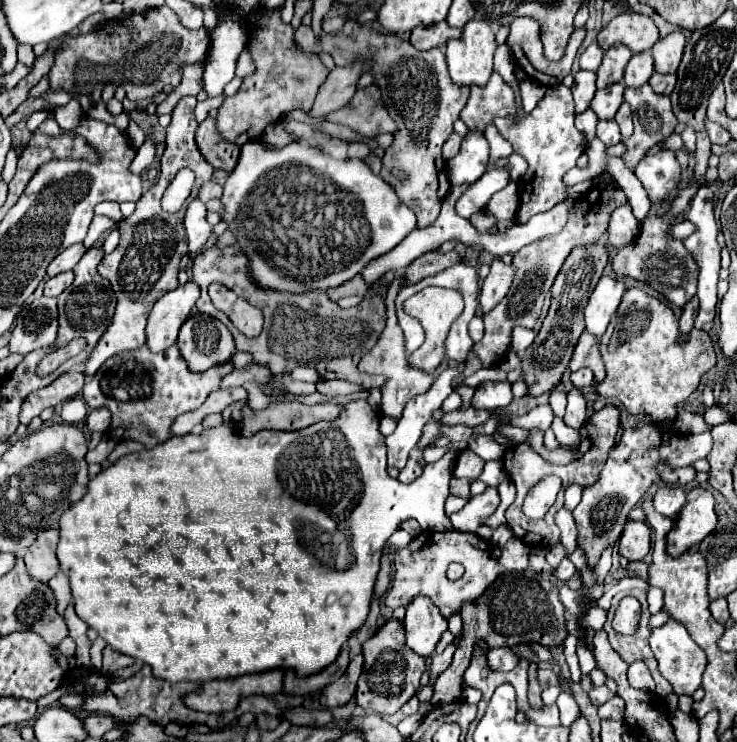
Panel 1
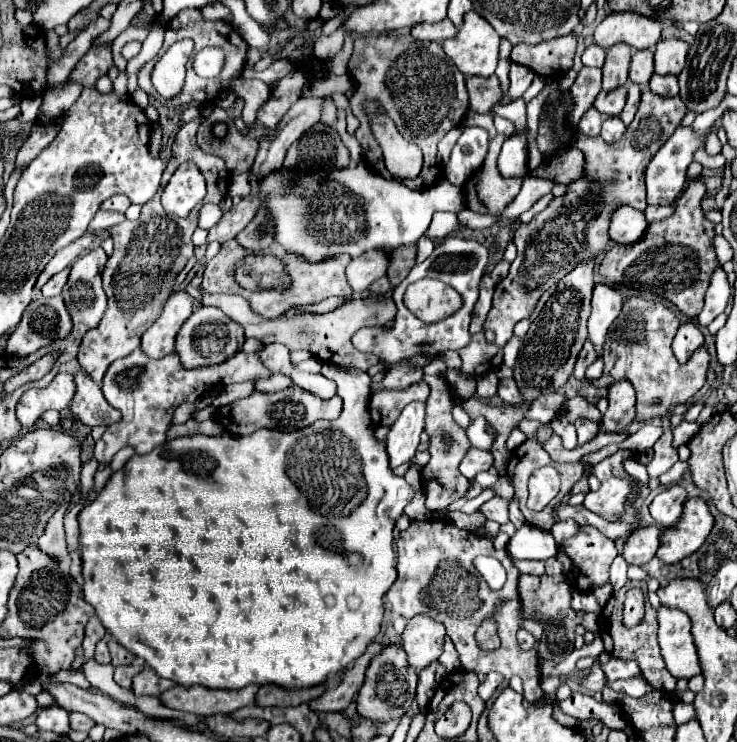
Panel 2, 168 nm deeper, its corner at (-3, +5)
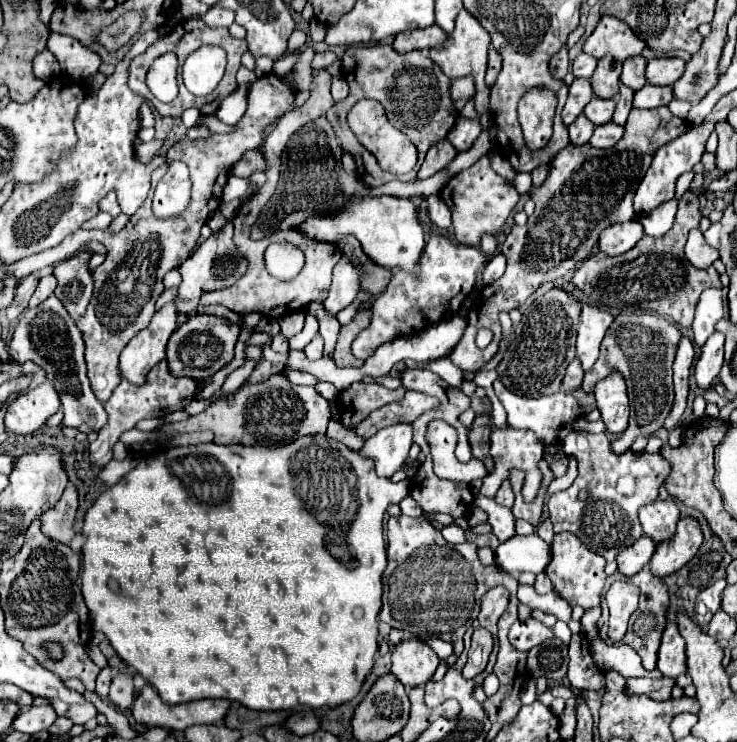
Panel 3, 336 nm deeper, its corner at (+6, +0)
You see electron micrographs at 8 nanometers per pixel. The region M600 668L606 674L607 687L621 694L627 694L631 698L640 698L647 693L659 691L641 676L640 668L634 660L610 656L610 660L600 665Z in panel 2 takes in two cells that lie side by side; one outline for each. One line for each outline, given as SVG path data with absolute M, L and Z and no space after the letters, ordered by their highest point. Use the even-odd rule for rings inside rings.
M610 656L610 660L608 660L606 664L600 665L600 668L602 668L604 674L606 674L607 682L641 675L640 668L638 668L638 664L636 664L634 660L614 658L614 656Z
M641 675L633 676L633 678L620 679L614 682L607 682L607 687L621 694L627 694L631 698L640 698L642 695L659 691L657 687L650 685Z

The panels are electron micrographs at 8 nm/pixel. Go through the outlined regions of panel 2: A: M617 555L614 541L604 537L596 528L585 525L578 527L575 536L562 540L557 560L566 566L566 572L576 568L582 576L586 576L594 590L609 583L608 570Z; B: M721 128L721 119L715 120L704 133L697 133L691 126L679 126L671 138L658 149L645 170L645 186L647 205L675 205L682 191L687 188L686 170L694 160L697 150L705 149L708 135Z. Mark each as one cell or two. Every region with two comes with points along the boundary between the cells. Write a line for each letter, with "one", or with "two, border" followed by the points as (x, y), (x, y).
A: one
B: one

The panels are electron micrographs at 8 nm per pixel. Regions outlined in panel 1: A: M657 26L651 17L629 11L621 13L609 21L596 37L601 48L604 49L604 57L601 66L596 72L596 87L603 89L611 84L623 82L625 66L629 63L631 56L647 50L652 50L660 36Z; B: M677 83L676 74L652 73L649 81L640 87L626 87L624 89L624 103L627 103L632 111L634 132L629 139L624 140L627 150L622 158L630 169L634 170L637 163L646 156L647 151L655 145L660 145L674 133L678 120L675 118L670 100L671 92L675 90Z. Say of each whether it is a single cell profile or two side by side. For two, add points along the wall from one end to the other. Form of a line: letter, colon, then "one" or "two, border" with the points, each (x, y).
A: two, border (604, 50), (618, 42), (625, 45), (633, 53)
B: two, border (648, 81), (648, 84), (654, 90), (669, 96)

